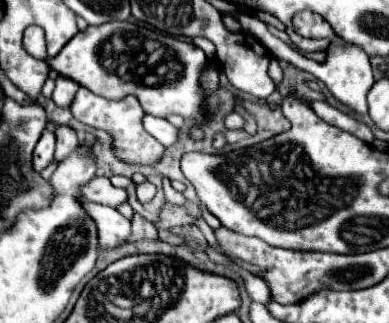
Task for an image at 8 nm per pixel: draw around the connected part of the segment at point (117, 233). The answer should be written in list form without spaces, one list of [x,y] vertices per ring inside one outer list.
[[[83,200],[83,208],[97,222],[99,244],[101,246],[113,248],[113,246],[119,246],[119,244],[127,242],[131,224],[115,208],[109,208],[109,206],[103,206],[103,204],[95,204],[95,202],[89,202],[89,200]]]

